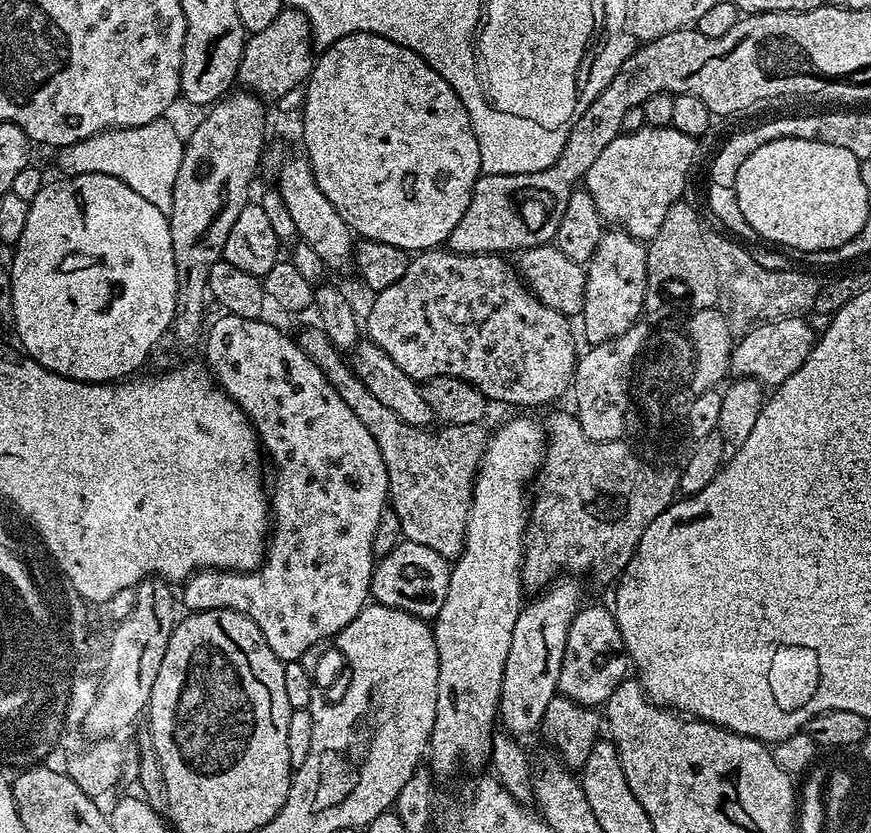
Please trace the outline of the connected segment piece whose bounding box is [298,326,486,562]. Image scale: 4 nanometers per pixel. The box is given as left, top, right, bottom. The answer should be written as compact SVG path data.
M313 326L302 329L300 336L298 335L298 343L301 350L310 358L310 362L314 362L314 366L318 366L322 374L326 374L326 382L330 382L330 386L338 390L338 398L342 398L342 402L346 402L346 406L350 406L350 410L358 414L362 426L366 426L366 430L370 430L371 436L374 437L374 442L378 442L378 450L382 450L382 462L388 475L390 508L398 514L398 522L402 522L404 540L430 546L431 550L436 550L449 562L455 561L464 549L468 511L472 505L472 486L476 482L480 460L484 457L486 432L483 432L483 427L480 424L448 424L440 426L444 428L438 429L437 432L432 432L431 427L419 428L402 422L402 418L398 418L394 410L382 406L382 402L378 402L378 398L374 398L374 394L366 390L364 383L352 371L349 361L344 361L345 355L341 349L336 348L334 342L330 342L323 328Z

